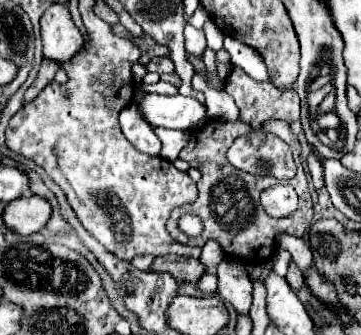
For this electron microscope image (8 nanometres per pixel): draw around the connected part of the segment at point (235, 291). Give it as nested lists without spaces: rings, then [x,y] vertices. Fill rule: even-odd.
[[[223,259],[217,265],[217,295],[223,301],[229,301],[237,313],[249,313],[253,299],[253,283],[245,271],[245,267],[235,259]]]

